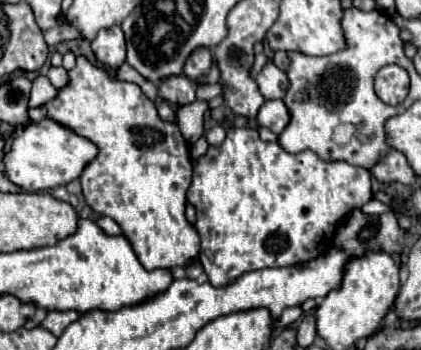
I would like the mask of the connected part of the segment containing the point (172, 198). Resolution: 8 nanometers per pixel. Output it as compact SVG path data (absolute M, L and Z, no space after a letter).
M77 56L77 64L75 64L67 74L69 74L69 82L67 82L63 88L57 90L57 96L55 96L53 100L49 100L49 102L45 104L45 108L47 108L47 118L55 120L57 124L63 124L63 126L71 128L75 134L91 140L91 142L99 148L97 156L83 168L81 178L79 178L79 180L81 180L81 188L83 188L85 202L89 204L89 208L91 208L93 212L97 212L97 214L101 214L101 216L109 216L109 218L113 218L113 220L121 226L123 236L127 236L127 240L131 240L131 246L135 248L135 254L137 254L139 262L141 262L147 270L157 270L157 268L165 268L165 270L171 270L171 268L187 268L193 260L199 258L199 234L195 232L195 228L193 228L193 226L187 222L187 218L185 218L185 192L187 192L187 188L189 188L189 184L191 184L191 170L193 170L193 166L191 166L191 158L189 158L189 146L187 146L187 142L183 140L179 128L177 128L173 122L163 122L163 120L159 118L155 104L141 92L141 88L139 88L137 84L125 82L125 80L117 80L115 72L109 72L109 70L105 70L105 68L99 68L99 66L91 64L85 56Z

